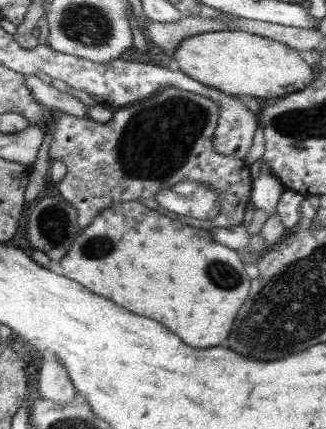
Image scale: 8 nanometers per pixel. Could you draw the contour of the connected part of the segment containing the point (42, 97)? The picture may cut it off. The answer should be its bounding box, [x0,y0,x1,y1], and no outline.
[25,74,88,119]

